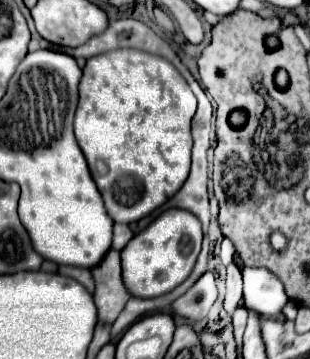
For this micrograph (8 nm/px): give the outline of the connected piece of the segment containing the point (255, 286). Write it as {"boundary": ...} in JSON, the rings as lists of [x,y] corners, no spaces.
{"boundary":[[[244,267],[244,303],[264,317],[284,317],[288,295],[284,283],[266,267]]]}

